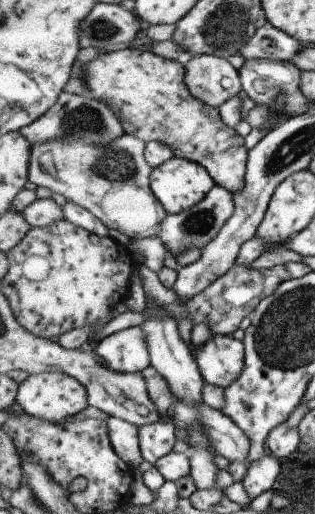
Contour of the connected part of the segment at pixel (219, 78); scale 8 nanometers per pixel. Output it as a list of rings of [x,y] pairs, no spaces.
[[[198,54],[190,56],[185,67],[191,94],[210,107],[219,109],[243,89],[239,70],[226,58]]]

